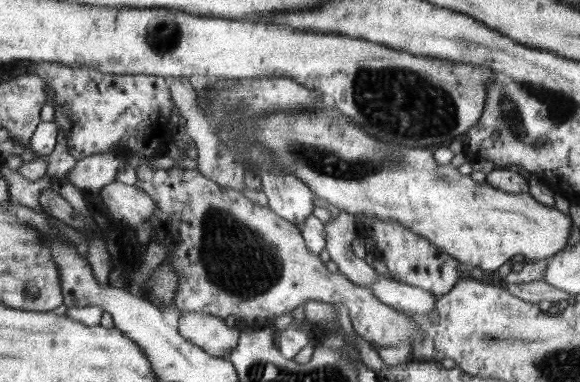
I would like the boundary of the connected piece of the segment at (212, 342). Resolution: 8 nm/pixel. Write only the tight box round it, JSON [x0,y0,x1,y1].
[179,312,241,359]

